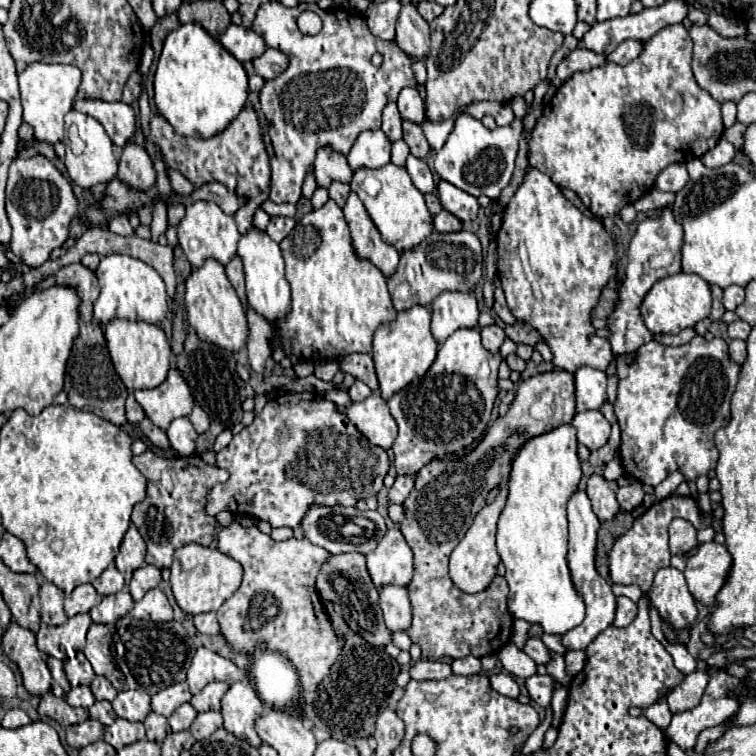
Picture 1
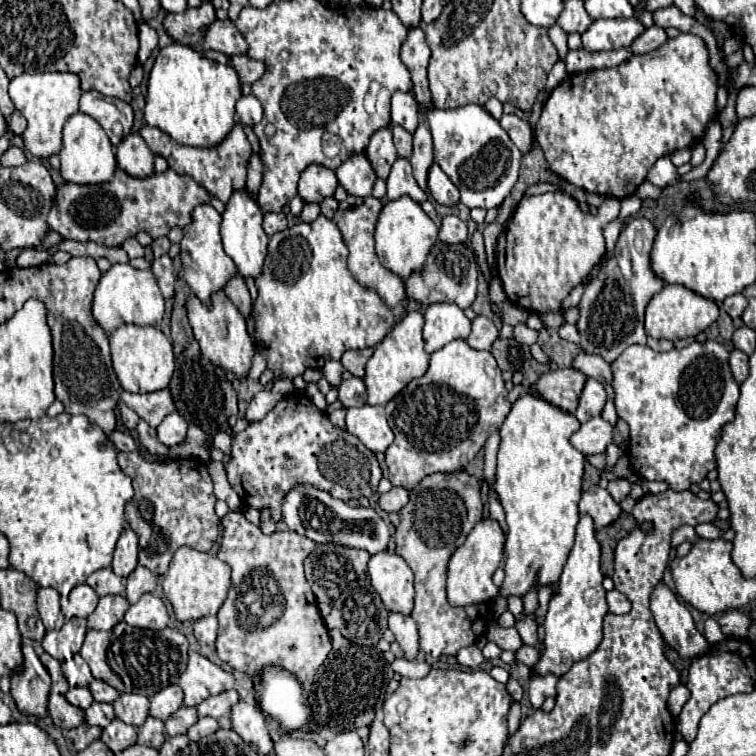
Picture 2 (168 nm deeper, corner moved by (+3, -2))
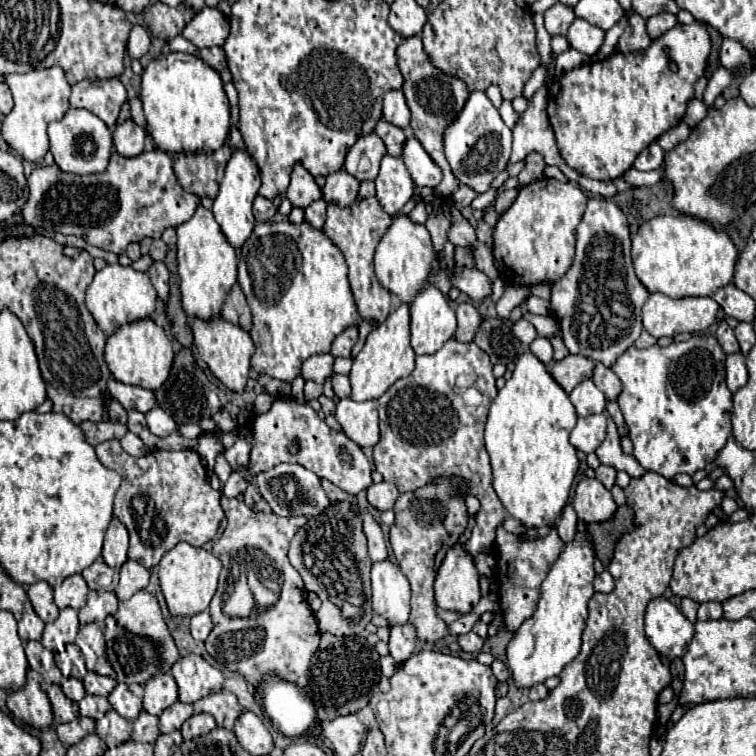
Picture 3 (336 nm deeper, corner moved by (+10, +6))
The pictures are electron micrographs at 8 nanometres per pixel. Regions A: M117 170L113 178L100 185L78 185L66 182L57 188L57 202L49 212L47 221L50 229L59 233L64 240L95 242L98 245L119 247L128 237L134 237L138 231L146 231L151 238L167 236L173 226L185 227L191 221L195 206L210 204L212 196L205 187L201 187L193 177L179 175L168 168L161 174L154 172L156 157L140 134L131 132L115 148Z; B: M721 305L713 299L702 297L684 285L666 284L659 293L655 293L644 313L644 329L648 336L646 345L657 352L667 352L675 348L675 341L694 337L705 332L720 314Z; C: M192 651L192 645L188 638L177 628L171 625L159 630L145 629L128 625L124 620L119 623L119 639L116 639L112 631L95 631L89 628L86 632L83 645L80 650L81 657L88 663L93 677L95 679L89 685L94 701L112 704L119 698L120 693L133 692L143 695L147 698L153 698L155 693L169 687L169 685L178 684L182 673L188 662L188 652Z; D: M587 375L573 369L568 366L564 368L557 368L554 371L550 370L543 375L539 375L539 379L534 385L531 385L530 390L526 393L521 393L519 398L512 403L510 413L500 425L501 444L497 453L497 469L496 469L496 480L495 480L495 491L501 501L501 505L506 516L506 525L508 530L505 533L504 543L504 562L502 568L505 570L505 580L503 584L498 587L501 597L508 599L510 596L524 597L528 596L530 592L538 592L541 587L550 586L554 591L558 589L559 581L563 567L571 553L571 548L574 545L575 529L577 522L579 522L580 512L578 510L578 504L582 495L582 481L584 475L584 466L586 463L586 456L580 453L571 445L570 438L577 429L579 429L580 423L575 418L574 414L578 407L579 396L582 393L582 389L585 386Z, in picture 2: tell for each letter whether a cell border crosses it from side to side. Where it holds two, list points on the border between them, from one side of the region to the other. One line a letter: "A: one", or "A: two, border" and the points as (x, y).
A: two, border (118, 168), (138, 178), (145, 178), (154, 172)
B: two, border (648, 336), (661, 338), (674, 341)
C: two, border (95, 678), (104, 680), (120, 692)
D: two, border (529, 391), (562, 410), (573, 414)

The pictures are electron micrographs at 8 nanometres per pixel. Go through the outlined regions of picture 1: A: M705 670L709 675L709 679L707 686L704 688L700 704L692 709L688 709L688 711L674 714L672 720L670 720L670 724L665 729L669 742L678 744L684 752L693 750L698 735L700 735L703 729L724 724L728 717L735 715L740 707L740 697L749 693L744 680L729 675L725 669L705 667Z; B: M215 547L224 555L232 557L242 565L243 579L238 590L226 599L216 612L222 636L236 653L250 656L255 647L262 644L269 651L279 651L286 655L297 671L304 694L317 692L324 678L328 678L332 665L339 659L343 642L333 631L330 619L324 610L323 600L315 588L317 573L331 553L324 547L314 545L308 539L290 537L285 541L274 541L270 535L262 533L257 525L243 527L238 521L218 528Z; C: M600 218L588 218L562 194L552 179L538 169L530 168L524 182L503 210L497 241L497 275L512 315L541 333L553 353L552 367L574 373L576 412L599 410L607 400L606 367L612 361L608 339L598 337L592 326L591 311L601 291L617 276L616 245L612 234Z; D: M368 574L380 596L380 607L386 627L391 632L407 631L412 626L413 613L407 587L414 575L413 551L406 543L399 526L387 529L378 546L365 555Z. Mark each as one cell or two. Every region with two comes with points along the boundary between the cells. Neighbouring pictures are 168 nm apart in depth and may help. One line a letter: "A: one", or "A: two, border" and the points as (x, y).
A: one
B: one
C: two, border (604, 371), (584, 365), (580, 366), (574, 373)
D: two, border (378, 588), (386, 584), (395, 584), (406, 588)

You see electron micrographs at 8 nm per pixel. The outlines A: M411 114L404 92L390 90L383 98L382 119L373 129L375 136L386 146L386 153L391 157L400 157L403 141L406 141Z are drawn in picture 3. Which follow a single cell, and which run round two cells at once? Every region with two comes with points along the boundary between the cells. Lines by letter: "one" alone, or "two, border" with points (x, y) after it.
A: two, border (382, 119), (394, 124), (405, 130)

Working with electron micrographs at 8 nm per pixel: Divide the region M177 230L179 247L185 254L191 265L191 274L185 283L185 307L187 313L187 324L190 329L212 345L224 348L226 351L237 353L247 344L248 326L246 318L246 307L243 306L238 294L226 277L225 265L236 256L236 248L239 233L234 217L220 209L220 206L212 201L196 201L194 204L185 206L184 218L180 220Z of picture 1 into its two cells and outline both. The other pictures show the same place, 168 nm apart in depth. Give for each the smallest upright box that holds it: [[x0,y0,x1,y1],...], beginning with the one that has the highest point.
[[177,201,239,270],[185,259,248,353]]

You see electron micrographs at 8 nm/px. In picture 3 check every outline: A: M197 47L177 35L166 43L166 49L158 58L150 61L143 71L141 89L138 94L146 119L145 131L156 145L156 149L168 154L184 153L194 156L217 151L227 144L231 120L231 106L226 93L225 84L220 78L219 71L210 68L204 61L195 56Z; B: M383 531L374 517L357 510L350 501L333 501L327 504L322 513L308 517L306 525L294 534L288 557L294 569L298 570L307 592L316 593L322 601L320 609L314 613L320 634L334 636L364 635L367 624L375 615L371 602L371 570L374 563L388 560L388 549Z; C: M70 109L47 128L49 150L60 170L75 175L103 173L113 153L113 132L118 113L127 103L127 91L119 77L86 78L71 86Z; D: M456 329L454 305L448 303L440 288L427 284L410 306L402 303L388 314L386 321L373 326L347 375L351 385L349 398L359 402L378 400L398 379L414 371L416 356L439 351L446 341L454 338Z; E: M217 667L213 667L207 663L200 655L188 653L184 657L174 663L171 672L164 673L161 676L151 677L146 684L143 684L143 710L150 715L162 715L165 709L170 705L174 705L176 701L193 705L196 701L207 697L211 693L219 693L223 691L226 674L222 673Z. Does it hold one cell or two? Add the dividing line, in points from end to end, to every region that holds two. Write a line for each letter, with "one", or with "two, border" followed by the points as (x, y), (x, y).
A: two, border (165, 51), (187, 52), (194, 55)
B: two, border (359, 511), (362, 530), (367, 539), (365, 552), (373, 563)
C: two, border (70, 106), (87, 108), (111, 129)
D: two, border (409, 306), (409, 344), (417, 355)
E: two, border (171, 672), (170, 674), (177, 685), (179, 700)

